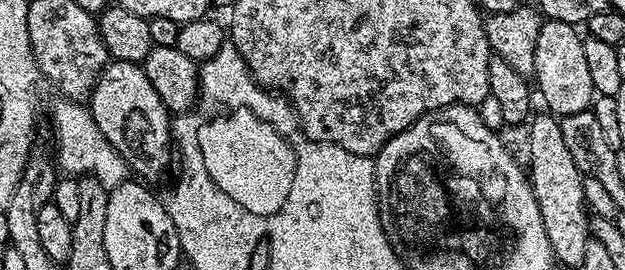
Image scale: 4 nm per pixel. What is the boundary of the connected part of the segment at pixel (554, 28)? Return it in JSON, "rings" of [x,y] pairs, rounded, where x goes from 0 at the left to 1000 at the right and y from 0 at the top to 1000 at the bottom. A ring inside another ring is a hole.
{"rings":[[[874,70],[862,111],[862,156],[856,156],[856,326],[866,337],[874,404],[893,437],[941,415],[949,393],[952,344],[933,189],[936,148],[923,115],[907,81]]]}

